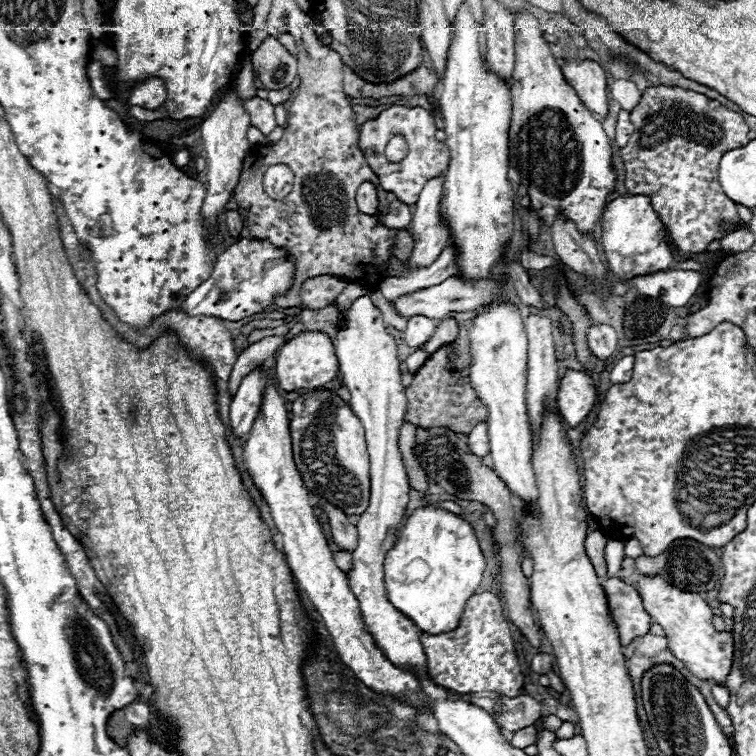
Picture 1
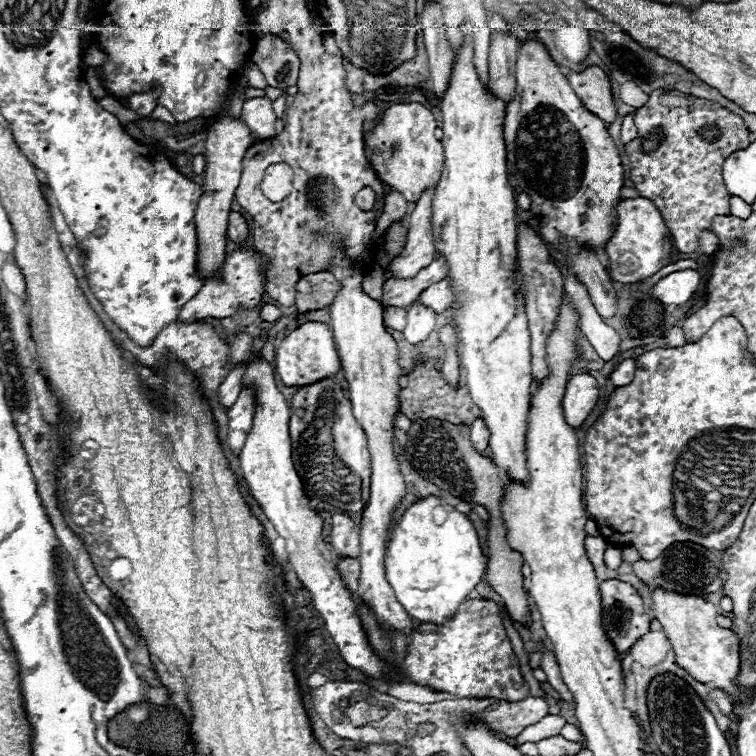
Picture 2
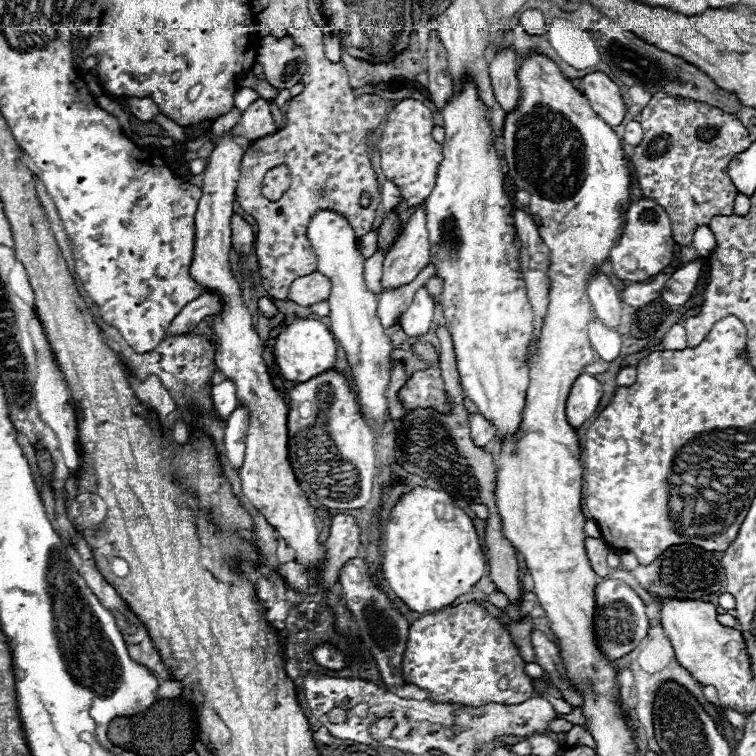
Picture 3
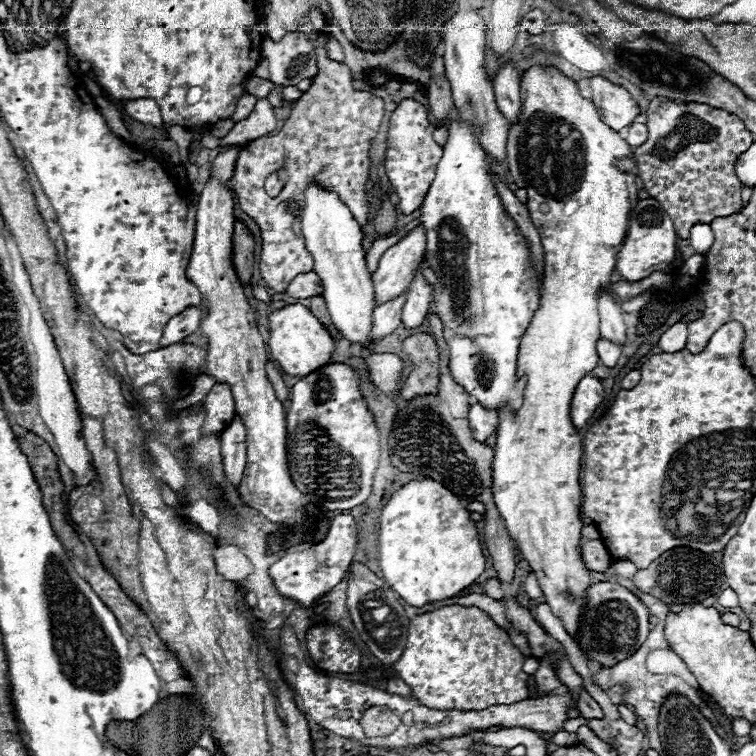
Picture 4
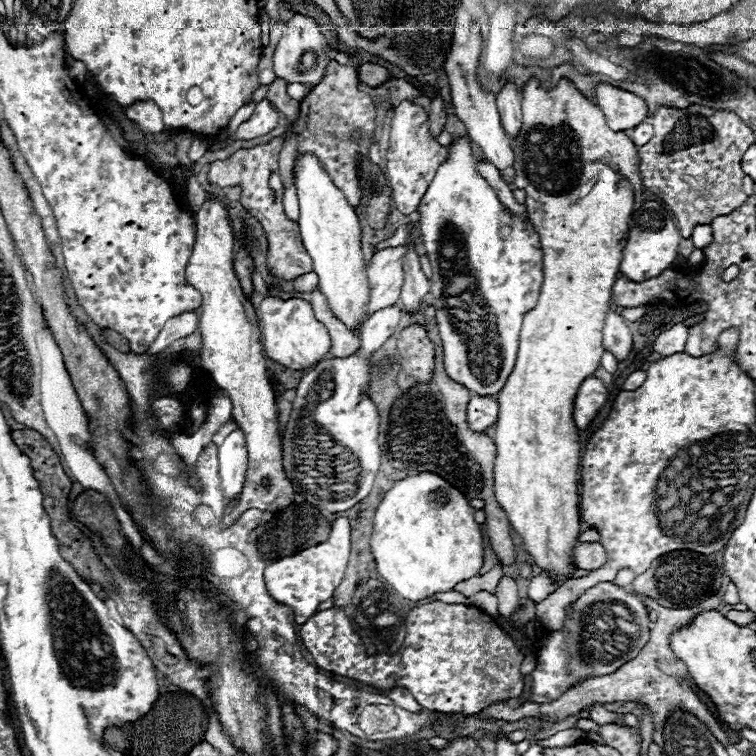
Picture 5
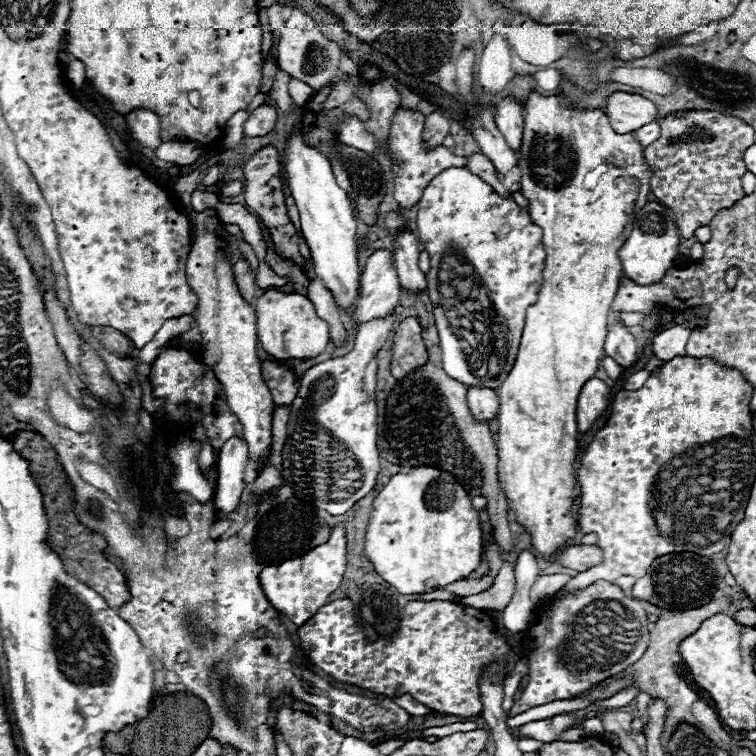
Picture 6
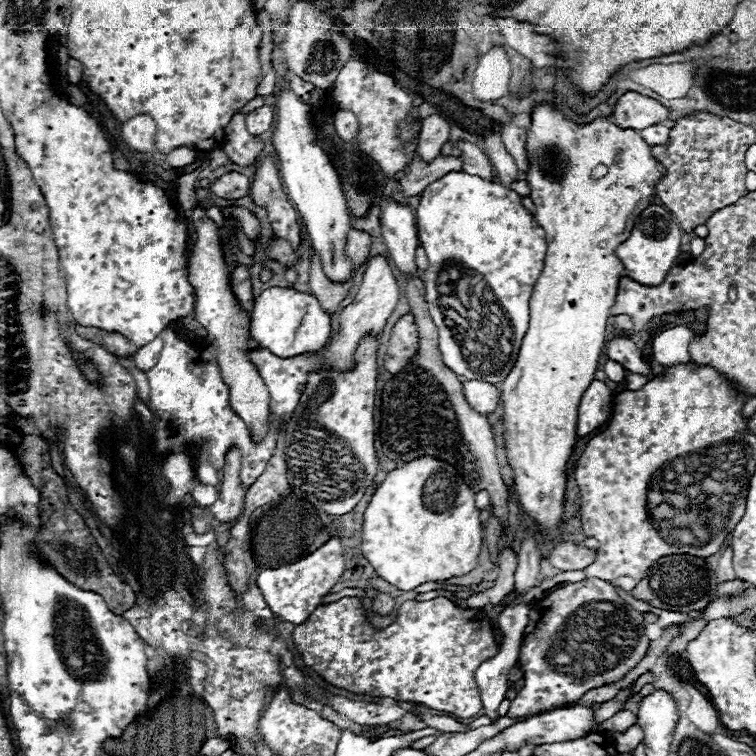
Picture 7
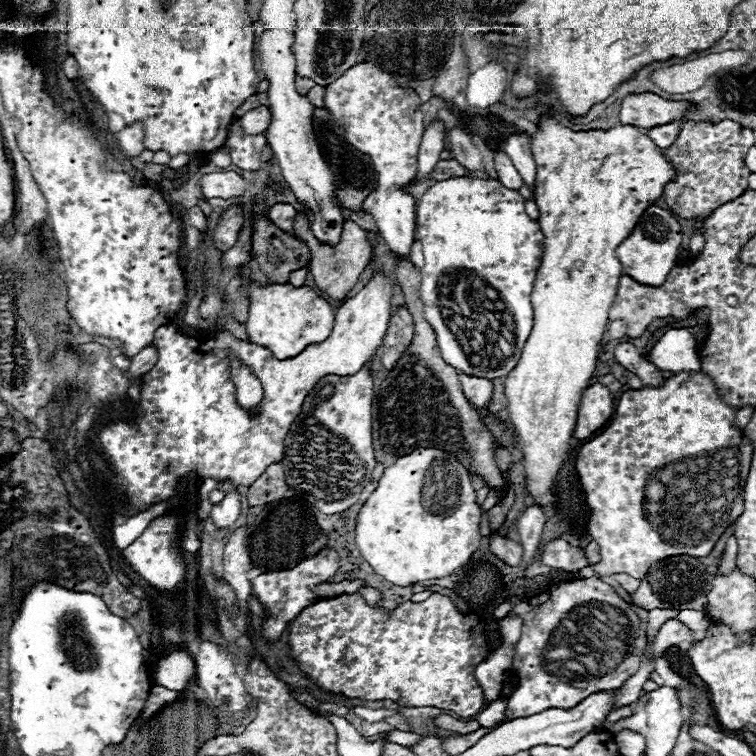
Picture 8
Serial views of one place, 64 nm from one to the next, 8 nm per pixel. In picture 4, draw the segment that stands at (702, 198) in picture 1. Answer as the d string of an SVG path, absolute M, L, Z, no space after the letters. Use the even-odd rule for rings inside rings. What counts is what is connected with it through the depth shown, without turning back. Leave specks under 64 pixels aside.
M662 96L650 102L644 116L646 116L646 128L648 128L648 140L640 148L634 148L638 178L642 188L656 202L660 202L660 206L672 218L676 238L688 240L692 226L710 224L716 216L728 216L742 208L742 200L740 200L742 184L734 174L734 162L742 152L750 148L754 138L738 116L698 102L676 104Z

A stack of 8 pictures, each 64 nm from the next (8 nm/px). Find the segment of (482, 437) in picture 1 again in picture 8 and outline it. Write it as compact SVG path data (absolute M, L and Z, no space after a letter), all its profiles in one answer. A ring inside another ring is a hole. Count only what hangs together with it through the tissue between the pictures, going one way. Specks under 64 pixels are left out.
M460 374L460 384L462 384L462 390L464 390L468 402L474 408L486 408L490 404L490 400L494 396L494 386L490 380Z

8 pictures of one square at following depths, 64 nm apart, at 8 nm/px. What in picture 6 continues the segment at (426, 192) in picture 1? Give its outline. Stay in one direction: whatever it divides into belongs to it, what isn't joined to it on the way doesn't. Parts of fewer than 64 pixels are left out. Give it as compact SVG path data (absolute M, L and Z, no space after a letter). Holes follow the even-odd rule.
M376 250L362 270L362 294L352 314L354 324L386 316L400 302L400 280L392 250Z

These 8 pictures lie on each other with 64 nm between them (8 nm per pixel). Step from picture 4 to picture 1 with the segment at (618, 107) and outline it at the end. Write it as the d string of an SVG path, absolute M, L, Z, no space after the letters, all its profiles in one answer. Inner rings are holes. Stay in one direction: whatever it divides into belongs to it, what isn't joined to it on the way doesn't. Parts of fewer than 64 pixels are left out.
M562 60L560 64L564 78L576 90L578 98L584 102L588 110L592 110L598 118L608 114L608 90L606 90L606 74L592 60Z

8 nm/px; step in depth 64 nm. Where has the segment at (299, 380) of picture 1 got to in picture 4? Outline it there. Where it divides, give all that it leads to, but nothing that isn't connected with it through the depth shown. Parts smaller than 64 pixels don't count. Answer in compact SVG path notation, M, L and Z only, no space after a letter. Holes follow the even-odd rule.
M290 304L280 310L272 310L268 314L268 320L270 320L270 340L268 340L270 350L268 350L268 354L272 356L272 360L278 362L278 366L288 376L308 376L332 362L334 340L332 340L330 332L302 304Z

